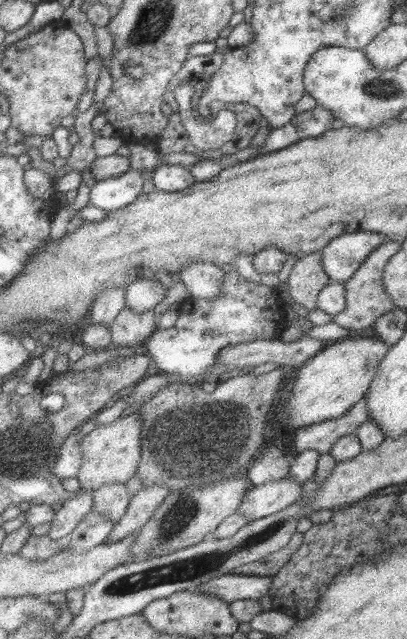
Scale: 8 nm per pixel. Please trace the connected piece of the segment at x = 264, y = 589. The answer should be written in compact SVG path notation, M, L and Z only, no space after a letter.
M232 573L209 581L194 590L219 595L222 599L232 603L232 601L240 601L240 599L259 601L262 597L268 596L272 588L273 576L262 577Z

